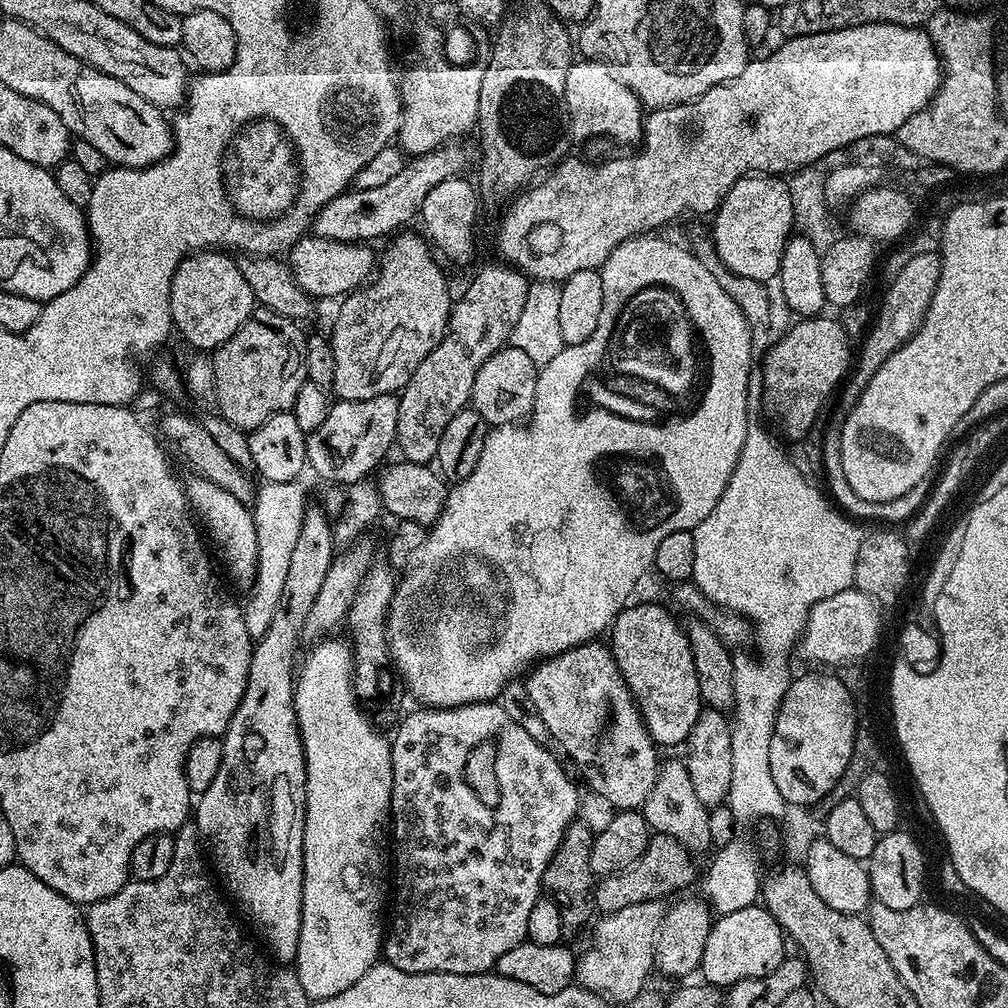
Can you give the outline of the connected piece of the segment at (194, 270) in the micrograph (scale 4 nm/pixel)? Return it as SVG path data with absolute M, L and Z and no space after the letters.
M196 250L172 272L170 314L172 327L196 350L215 350L231 338L257 307L252 281L224 250Z

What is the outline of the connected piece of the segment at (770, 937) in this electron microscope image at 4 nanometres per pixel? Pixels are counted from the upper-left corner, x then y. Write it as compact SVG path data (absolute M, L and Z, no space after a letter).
M763 906L746 910L734 910L734 914L720 916L713 923L710 938L706 938L706 950L702 950L702 962L698 972L707 983L731 986L746 978L769 976L786 959L784 952L786 933L780 923Z

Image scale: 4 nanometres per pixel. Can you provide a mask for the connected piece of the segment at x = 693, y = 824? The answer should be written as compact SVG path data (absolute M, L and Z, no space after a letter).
M665 759L661 763L654 790L650 790L646 802L642 805L642 811L644 821L653 833L665 832L678 838L688 847L689 852L699 854L713 847L710 838L709 809L702 802L698 802L698 793L694 790L694 782L690 782L688 766L683 759Z

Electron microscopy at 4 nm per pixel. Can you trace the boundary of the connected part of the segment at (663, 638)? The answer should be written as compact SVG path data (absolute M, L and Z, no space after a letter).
M629 603L612 621L612 657L625 686L628 687L628 693L640 709L640 717L644 720L650 738L658 746L664 747L665 744L666 747L672 748L675 744L683 745L702 710L698 674L694 666L694 654L690 650L688 633L662 605L636 603Z

